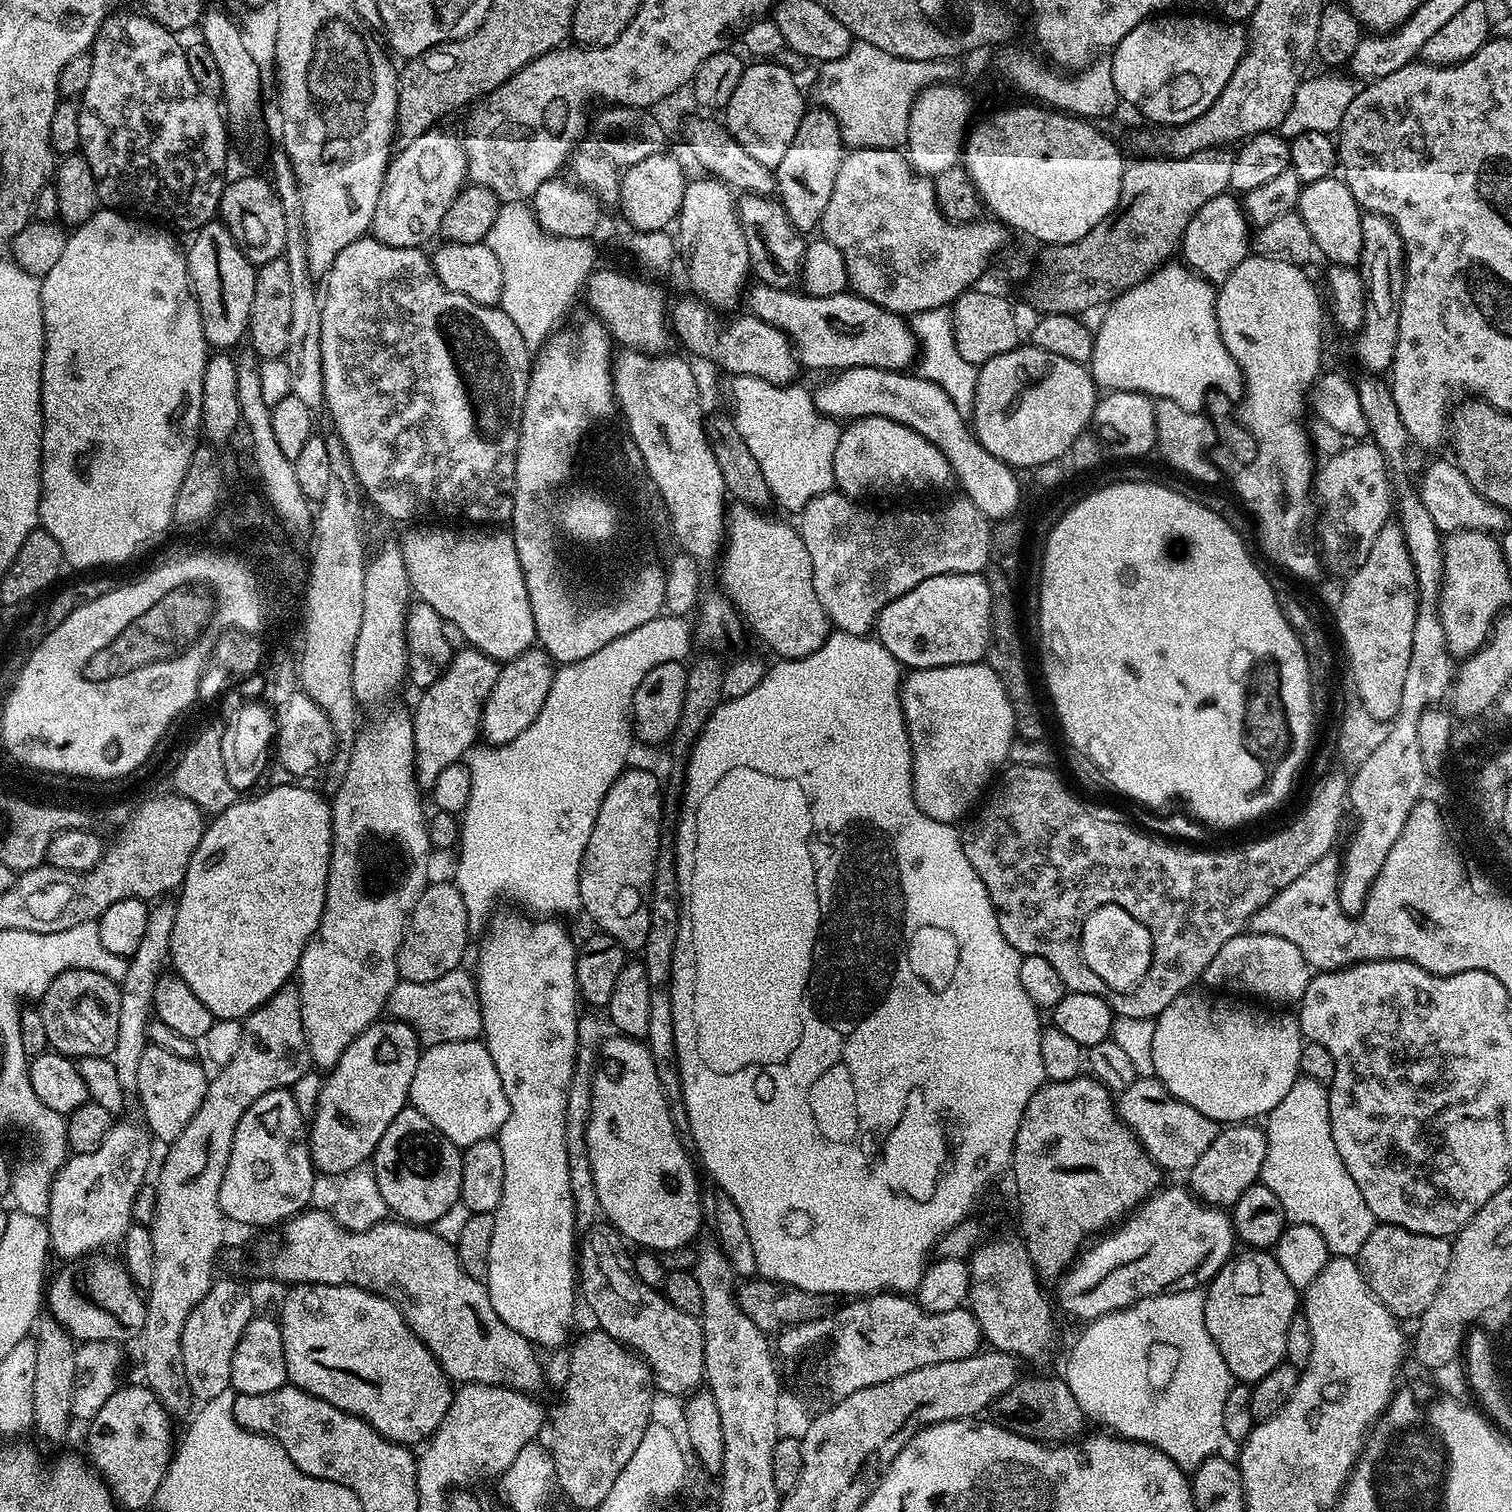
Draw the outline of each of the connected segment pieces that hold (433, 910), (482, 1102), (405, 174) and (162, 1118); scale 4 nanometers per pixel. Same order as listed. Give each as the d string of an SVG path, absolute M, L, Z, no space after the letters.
M429 883L412 908L412 914L408 917L408 929L404 931L404 941L400 943L400 949L396 955L396 970L399 979L410 982L434 982L442 978L442 974L457 971L463 965L460 963L463 962L464 951L468 948L468 935L470 935L470 929L466 902L462 902L462 894L456 889L455 883Z
M479 1039L429 1044L418 1058L408 1099L440 1131L463 1150L474 1142L493 1139L510 1114L498 1066L490 1058L490 1050Z
M423 132L417 140L409 140L404 149L393 155L384 185L378 194L371 235L391 248L420 248L439 233L442 218L450 210L450 202L468 180L468 153L465 145L448 132Z
M155 1046L145 1048L138 1062L134 1080L136 1080L136 1096L140 1099L141 1110L144 1111L143 1123L153 1137L156 1135L161 1140L161 1145L167 1146L176 1141L178 1134L182 1134L182 1130L190 1126L190 1118L198 1114L202 1098L206 1098L210 1076L209 1073L204 1073L205 1065L198 1063L200 1062L195 1059L180 1058L170 1054L168 1050Z

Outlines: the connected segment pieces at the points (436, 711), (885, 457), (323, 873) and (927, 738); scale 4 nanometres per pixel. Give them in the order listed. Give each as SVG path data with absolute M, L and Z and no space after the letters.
M464 646L461 652L459 649L453 655L438 682L419 693L420 701L411 717L416 747L416 783L421 789L431 790L434 778L438 778L438 774L442 774L446 766L457 763L463 757L460 755L464 751L467 753L477 743L476 736L478 740L481 735L480 716L484 713L484 703L490 690L494 690L494 682L500 676L500 669L501 665L491 660L485 652Z
M863 416L845 428L848 429L837 435L832 467L835 487L845 496L864 498L867 492L884 492L887 488L924 492L927 488L940 488L953 479L952 467L939 448L905 424L881 416Z
M280 784L253 800L237 799L225 812L219 813L216 820L205 827L202 834L202 842L198 842L198 850L188 863L188 869L184 875L184 882L179 889L178 903L176 904L176 921L172 931L172 941L168 947L170 968L182 982L190 988L211 1011L213 1017L222 1020L240 1020L249 1016L255 1008L261 1008L267 1000L280 988L289 983L288 980L297 975L300 959L311 942L312 935L318 930L320 919L324 913L326 902L326 886L328 885L328 871L330 870L330 858L332 857L332 805L326 799L323 800L316 792L308 788L295 788L292 784Z
M984 662L941 668L918 668L909 671L903 677L900 685L900 705L912 743L914 798L922 814L943 824L955 825L956 820L963 821L973 811L972 803L985 795L990 781L1005 767L1004 759L1012 748L1012 739L1017 739L1016 712L1006 694L1004 683L998 678L996 671Z

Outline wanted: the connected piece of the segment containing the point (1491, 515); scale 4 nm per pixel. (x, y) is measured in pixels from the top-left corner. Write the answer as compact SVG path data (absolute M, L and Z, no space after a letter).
M1453 461L1434 462L1425 470L1420 484L1418 483L1418 497L1426 506L1427 513L1434 519L1434 524L1441 533L1447 534L1466 529L1489 534L1500 534L1505 531L1504 509L1478 495Z

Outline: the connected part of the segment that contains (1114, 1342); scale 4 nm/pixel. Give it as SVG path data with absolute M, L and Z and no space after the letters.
M1196 1288L1176 1291L1180 1290L1145 1296L1121 1312L1091 1321L1073 1346L1062 1378L1070 1386L1070 1394L1078 1398L1085 1417L1101 1420L1108 1427L1105 1429L1123 1439L1162 1450L1179 1468L1195 1470L1226 1444L1222 1410L1226 1410L1226 1394L1232 1389L1234 1377L1226 1366L1226 1358L1214 1346L1210 1330L1206 1330L1205 1293Z

